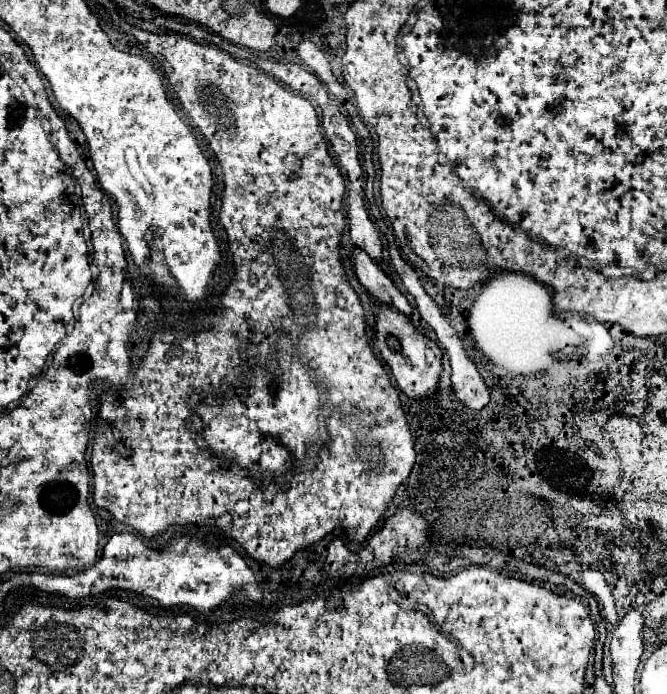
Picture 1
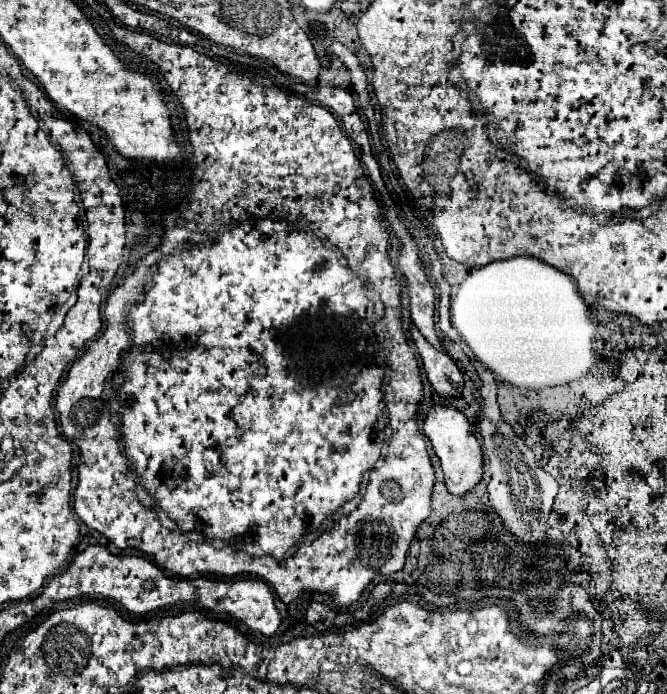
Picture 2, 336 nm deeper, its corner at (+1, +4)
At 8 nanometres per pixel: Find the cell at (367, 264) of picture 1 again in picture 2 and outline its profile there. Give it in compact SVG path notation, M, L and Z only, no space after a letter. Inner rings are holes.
M410 325L408 331L410 331L412 341L418 349L418 355L422 359L422 367L426 371L430 385L444 397L460 395L464 379L462 379L462 373L456 367L456 363L448 357L448 353L436 349L432 343L428 343L424 339L424 335L420 335L416 325Z

